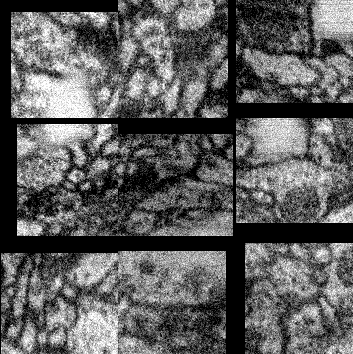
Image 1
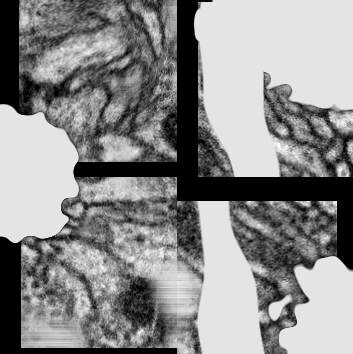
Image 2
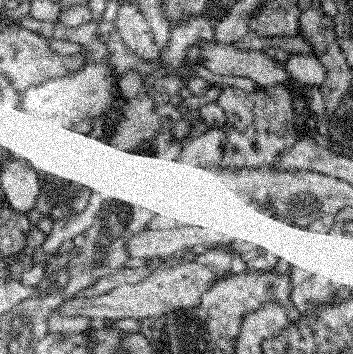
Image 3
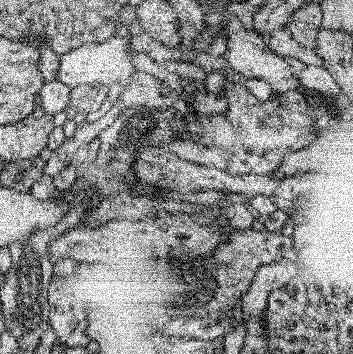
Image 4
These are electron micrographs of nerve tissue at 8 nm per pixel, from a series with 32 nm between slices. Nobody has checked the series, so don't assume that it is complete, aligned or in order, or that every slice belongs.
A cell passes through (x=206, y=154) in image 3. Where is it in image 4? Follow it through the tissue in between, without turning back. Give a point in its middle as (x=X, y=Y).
(x=217, y=158)

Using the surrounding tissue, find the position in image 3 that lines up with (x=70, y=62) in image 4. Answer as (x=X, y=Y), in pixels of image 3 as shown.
(x=40, y=100)

